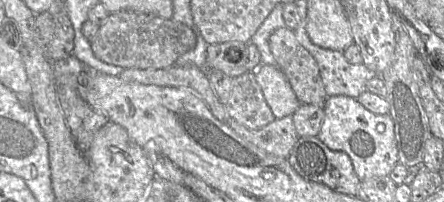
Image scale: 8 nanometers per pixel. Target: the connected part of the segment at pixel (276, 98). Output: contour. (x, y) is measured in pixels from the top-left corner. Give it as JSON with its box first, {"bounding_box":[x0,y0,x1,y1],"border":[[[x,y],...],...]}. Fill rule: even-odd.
{"bounding_box":[254,65,301,117],"border":[[[260,65],[254,75],[274,117],[293,115],[301,103],[283,72],[277,66]]]}

